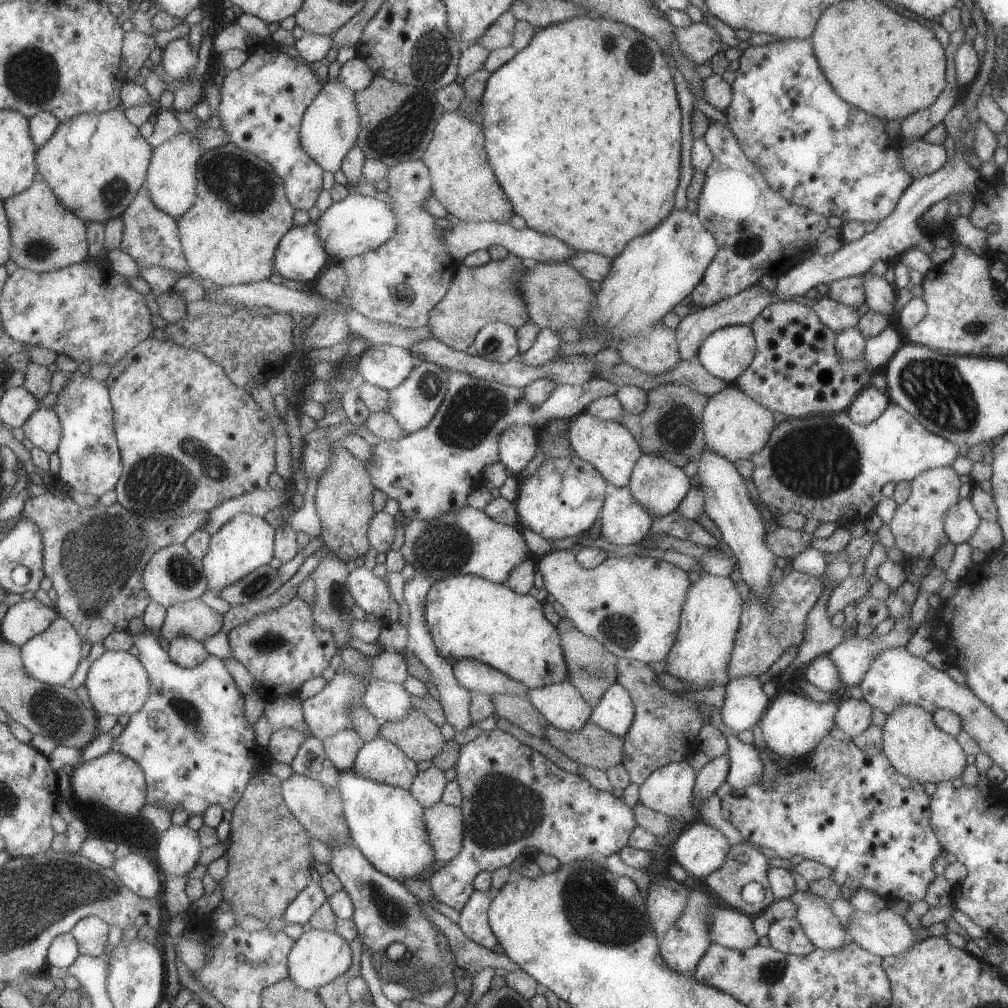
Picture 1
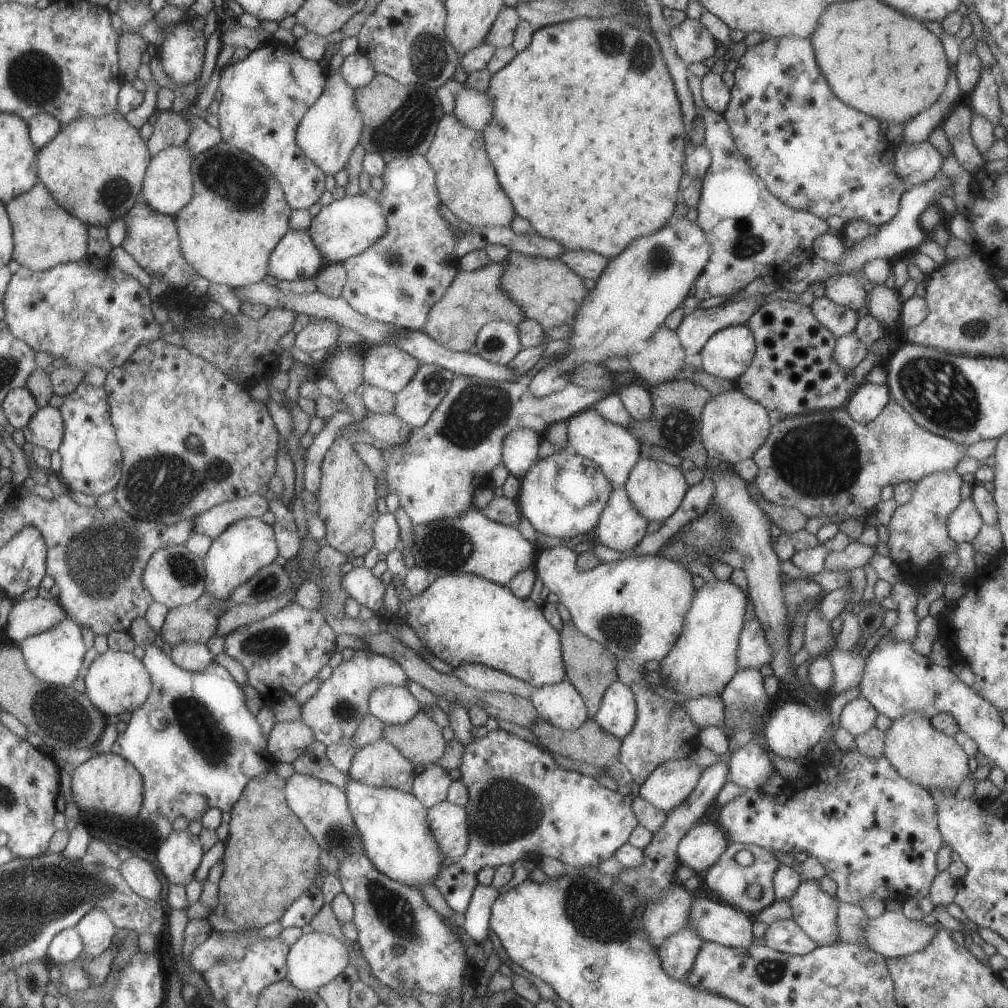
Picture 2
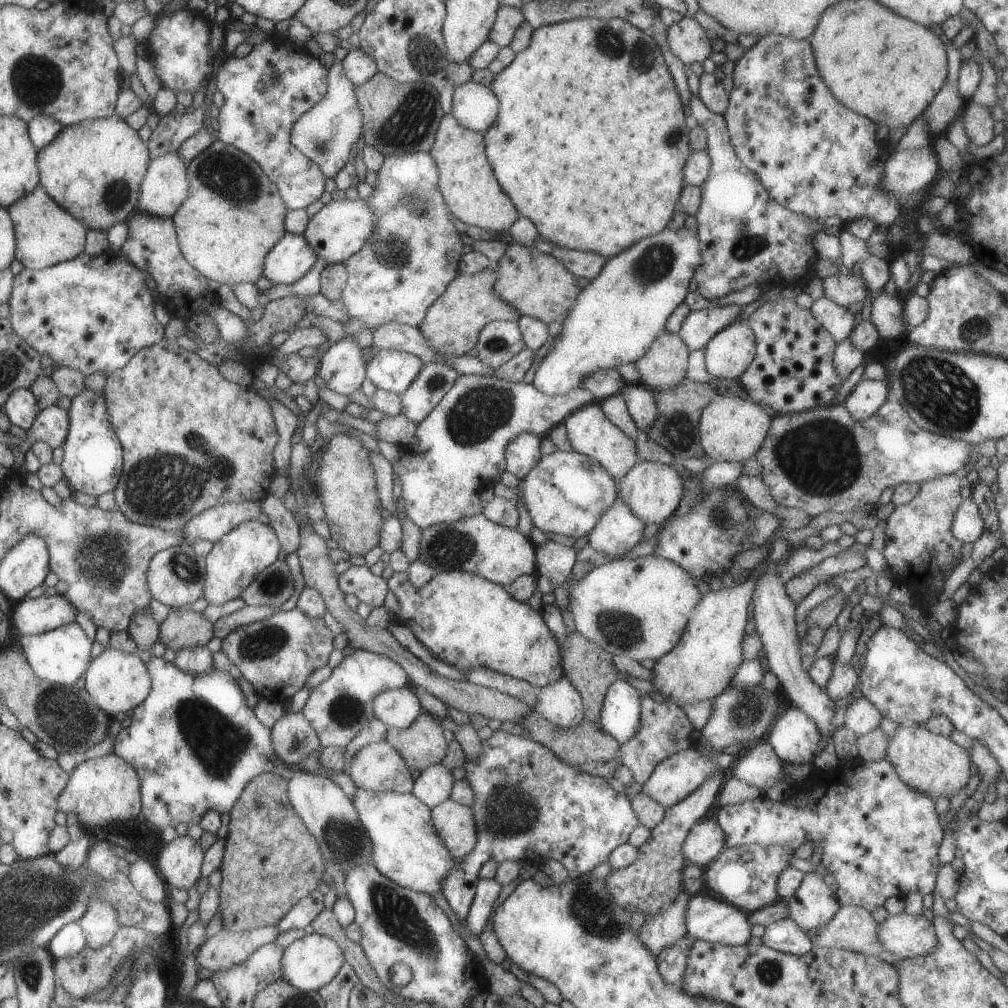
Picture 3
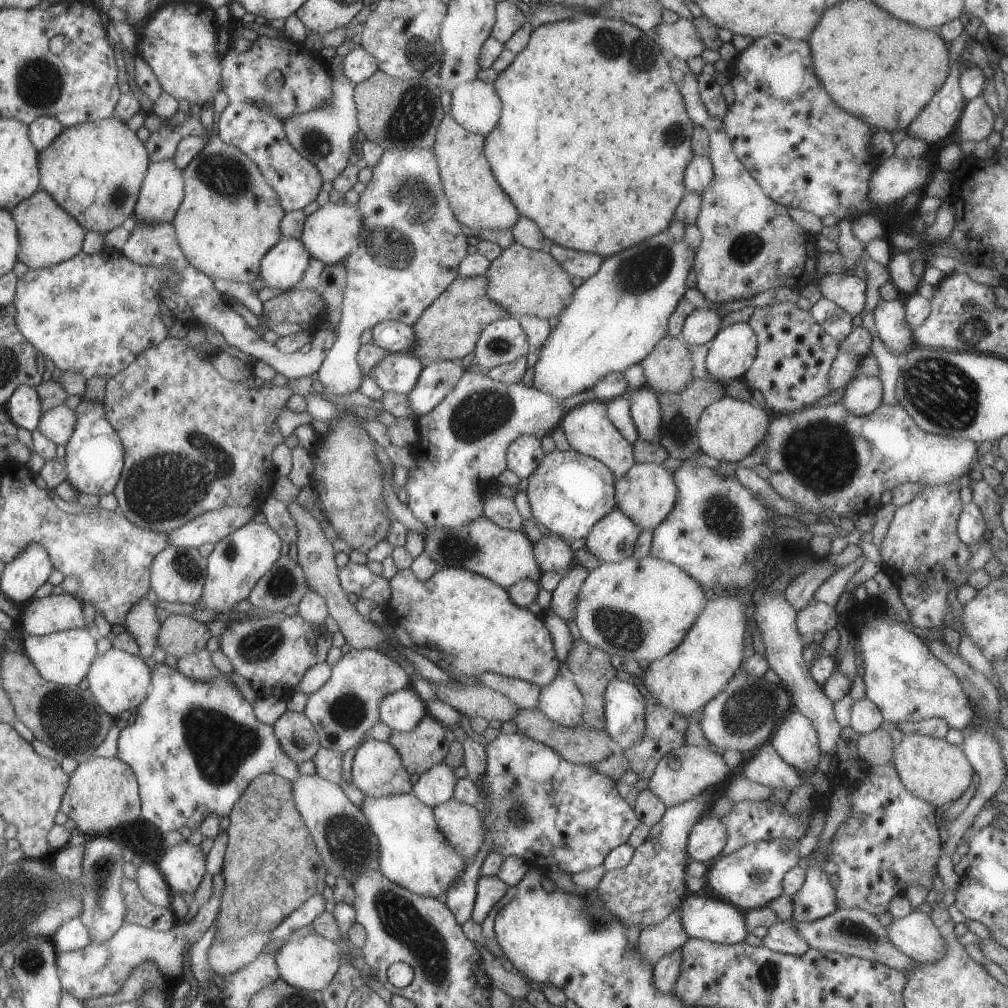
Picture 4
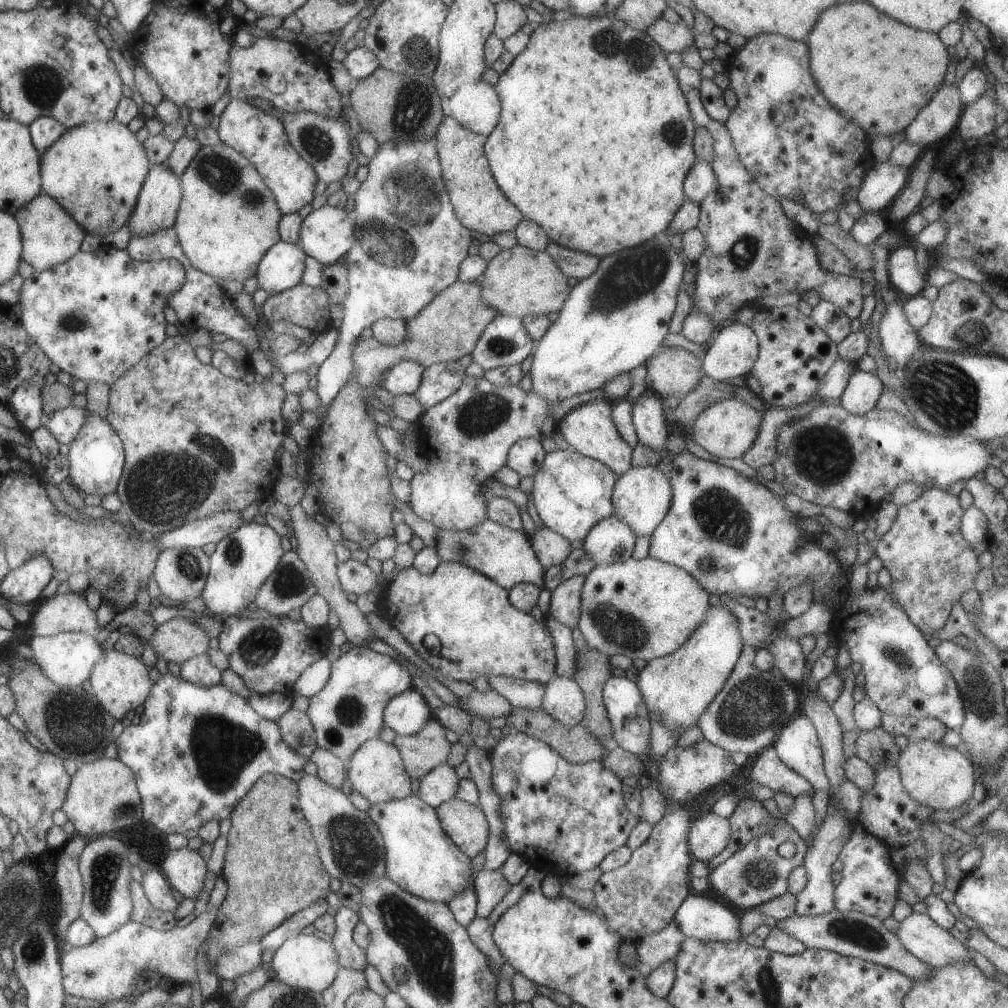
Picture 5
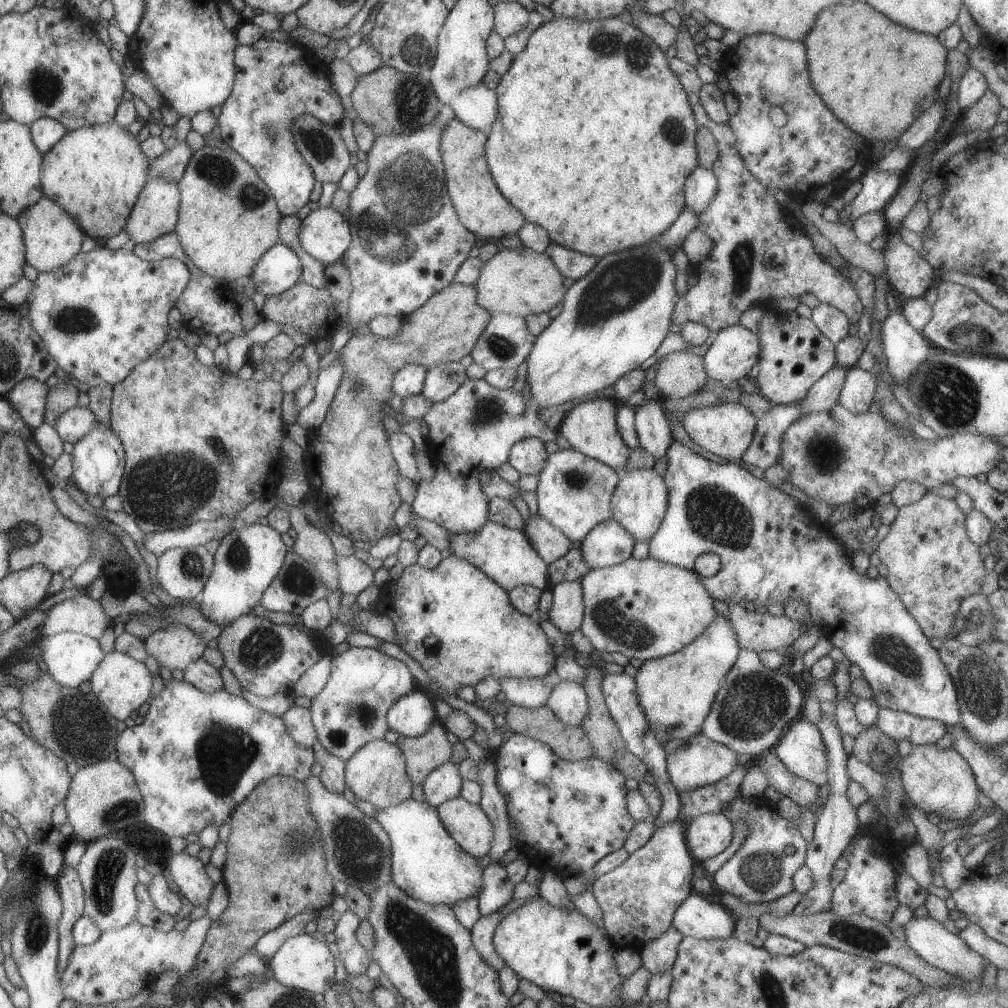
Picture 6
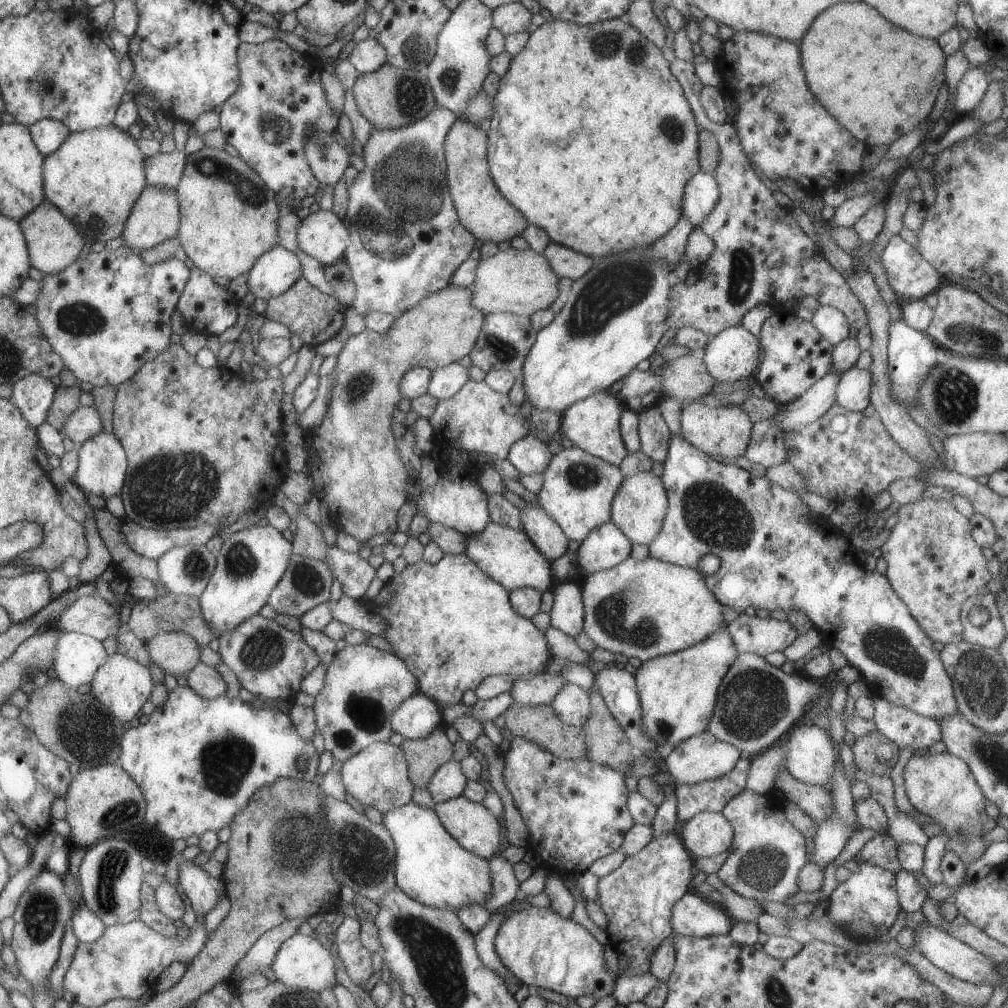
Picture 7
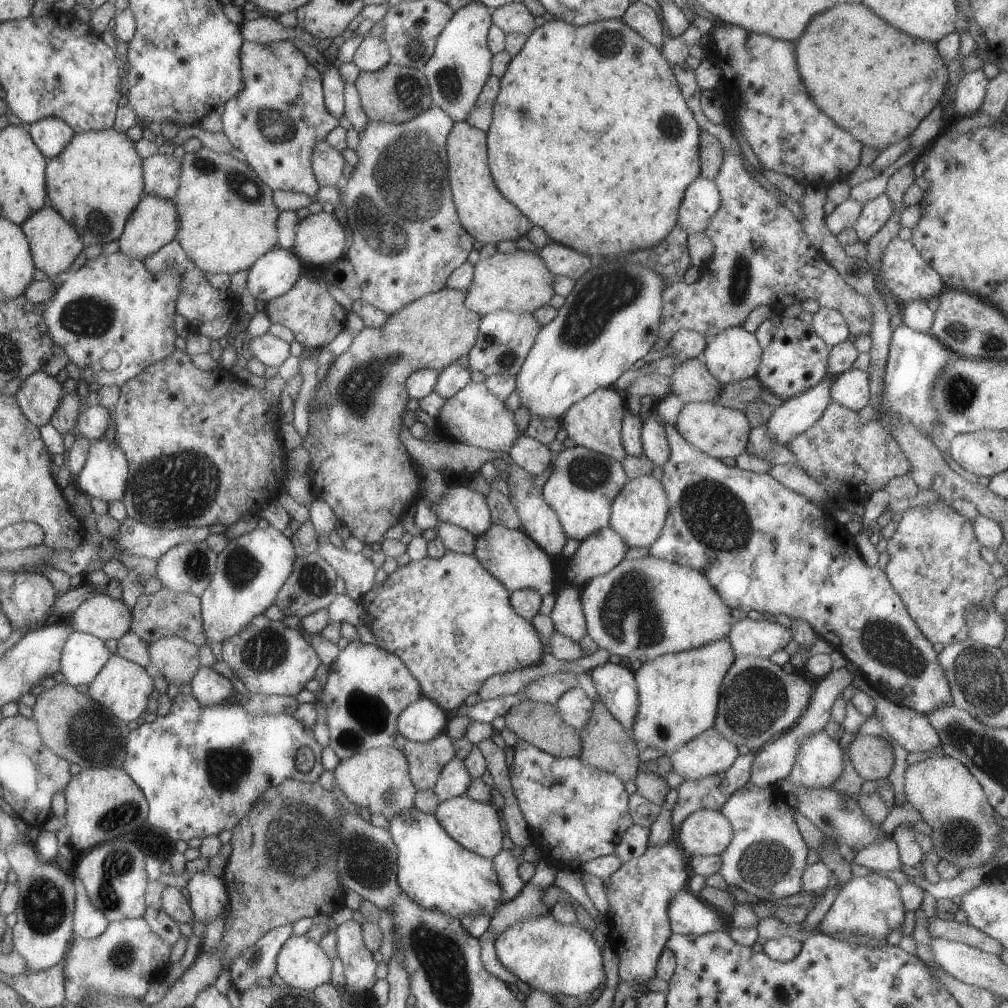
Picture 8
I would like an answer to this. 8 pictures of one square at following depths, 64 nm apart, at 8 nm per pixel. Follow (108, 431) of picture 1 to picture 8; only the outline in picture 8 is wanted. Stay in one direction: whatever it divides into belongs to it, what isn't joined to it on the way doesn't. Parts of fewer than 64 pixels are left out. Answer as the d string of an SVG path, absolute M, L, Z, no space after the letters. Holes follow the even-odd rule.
M101 436L98 440L91 441L85 464L76 479L77 490L85 494L87 498L99 499L107 504L111 501L121 501L127 484L127 475L128 464L116 441L103 440Z

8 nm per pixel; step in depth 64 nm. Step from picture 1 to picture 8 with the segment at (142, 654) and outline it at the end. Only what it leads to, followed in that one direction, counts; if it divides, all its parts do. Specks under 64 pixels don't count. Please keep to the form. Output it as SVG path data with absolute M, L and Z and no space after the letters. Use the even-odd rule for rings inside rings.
M178 694L175 700L171 701L171 708L166 716L153 716L149 718L149 721L136 727L128 732L128 737L125 743L125 760L123 761L122 769L125 774L133 780L133 782L139 787L139 790L143 793L145 800L148 804L148 815L146 822L151 824L153 828L159 828L163 830L171 840L191 840L193 837L202 839L209 835L217 835L222 830L231 830L250 810L251 807L260 799L268 788L277 786L285 779L291 779L294 781L301 781L302 783L314 783L319 774L323 772L323 766L321 765L320 754L323 748L318 745L315 737L312 733L311 727L306 727L301 721L286 714L276 715L250 715L241 709L241 706L237 704L236 700L227 701L220 705L212 707L201 706L195 697L192 695ZM300 746L307 746L314 754L314 765L307 771L306 774L297 771L295 768L295 751Z

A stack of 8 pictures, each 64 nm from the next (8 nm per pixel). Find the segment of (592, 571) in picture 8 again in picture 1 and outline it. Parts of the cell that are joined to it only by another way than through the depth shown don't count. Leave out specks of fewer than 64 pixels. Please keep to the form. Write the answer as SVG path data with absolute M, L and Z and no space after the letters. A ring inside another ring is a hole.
M607 484L599 516L599 537L617 546L638 544L650 534L649 527L653 518L633 500L627 487Z

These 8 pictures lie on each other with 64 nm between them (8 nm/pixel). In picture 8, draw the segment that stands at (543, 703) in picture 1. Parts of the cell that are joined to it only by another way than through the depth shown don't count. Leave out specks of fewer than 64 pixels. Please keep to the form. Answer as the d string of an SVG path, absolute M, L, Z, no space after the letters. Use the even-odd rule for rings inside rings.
M577 686L564 692L557 699L555 706L565 724L582 732L592 715L592 703L592 700Z

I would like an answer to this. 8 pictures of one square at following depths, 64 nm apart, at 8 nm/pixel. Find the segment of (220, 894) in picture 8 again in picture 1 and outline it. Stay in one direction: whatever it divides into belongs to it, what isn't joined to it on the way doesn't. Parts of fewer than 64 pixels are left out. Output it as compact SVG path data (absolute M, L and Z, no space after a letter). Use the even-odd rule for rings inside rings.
M171 825L160 834L155 856L167 877L181 877L197 864L202 846L197 831L187 825Z

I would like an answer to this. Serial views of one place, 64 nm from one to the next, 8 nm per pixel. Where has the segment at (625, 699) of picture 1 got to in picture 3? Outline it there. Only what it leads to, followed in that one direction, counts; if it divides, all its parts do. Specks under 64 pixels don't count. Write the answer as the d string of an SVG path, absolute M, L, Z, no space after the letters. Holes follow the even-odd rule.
M614 680L605 691L599 726L621 746L639 728L640 699L637 690L623 680Z

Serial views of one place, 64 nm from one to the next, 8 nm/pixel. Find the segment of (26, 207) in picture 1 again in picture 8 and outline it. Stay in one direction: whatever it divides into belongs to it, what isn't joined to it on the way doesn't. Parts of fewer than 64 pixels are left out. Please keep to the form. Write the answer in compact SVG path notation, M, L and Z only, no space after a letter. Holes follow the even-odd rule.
M47 198L45 199L45 204L25 222L22 222L20 227L29 243L34 267L50 278L69 270L71 263L85 247L79 236L79 231L72 225L67 224L63 217L51 208Z

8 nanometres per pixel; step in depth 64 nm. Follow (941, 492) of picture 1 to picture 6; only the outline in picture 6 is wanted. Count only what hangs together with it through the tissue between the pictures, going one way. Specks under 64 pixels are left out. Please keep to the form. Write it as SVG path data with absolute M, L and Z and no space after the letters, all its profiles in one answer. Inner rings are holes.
M936 490L926 492L917 502L900 506L886 536L877 543L875 551L887 569L886 579L891 590L899 597L907 612L917 622L924 635L946 641L954 638L953 620L960 604L969 595L979 593L986 568L978 546L966 535L966 516L953 499L939 496Z

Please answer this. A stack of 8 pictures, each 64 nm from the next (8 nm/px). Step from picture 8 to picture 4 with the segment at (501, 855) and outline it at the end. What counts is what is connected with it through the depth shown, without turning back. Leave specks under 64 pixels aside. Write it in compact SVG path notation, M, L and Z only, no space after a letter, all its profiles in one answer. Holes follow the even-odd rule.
M479 875L476 880L471 920L481 924L489 910L491 910L491 907L505 894L505 890L507 890L508 887L508 884L499 880L497 875Z

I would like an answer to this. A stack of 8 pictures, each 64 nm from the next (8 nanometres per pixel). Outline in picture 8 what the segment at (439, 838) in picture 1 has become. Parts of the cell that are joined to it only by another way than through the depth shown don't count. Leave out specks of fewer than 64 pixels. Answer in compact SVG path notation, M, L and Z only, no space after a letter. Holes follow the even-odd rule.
M463 793L459 796L451 797L449 800L440 801L432 815L437 819L439 826L459 846L483 858L492 859L501 849L508 845L503 830L501 830L499 810L491 802L474 801Z

